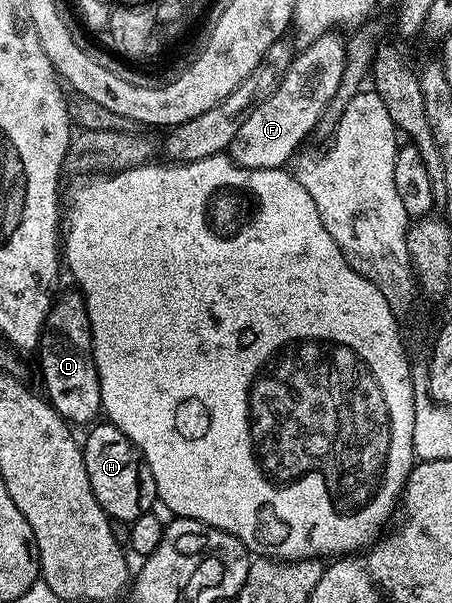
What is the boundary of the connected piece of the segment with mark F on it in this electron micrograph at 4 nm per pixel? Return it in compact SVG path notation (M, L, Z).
M337 32L326 33L291 60L274 92L258 102L240 123L240 131L236 131L228 150L231 161L245 169L280 169L299 152L298 144L317 128L322 112L340 87L346 66L346 41L338 36Z

